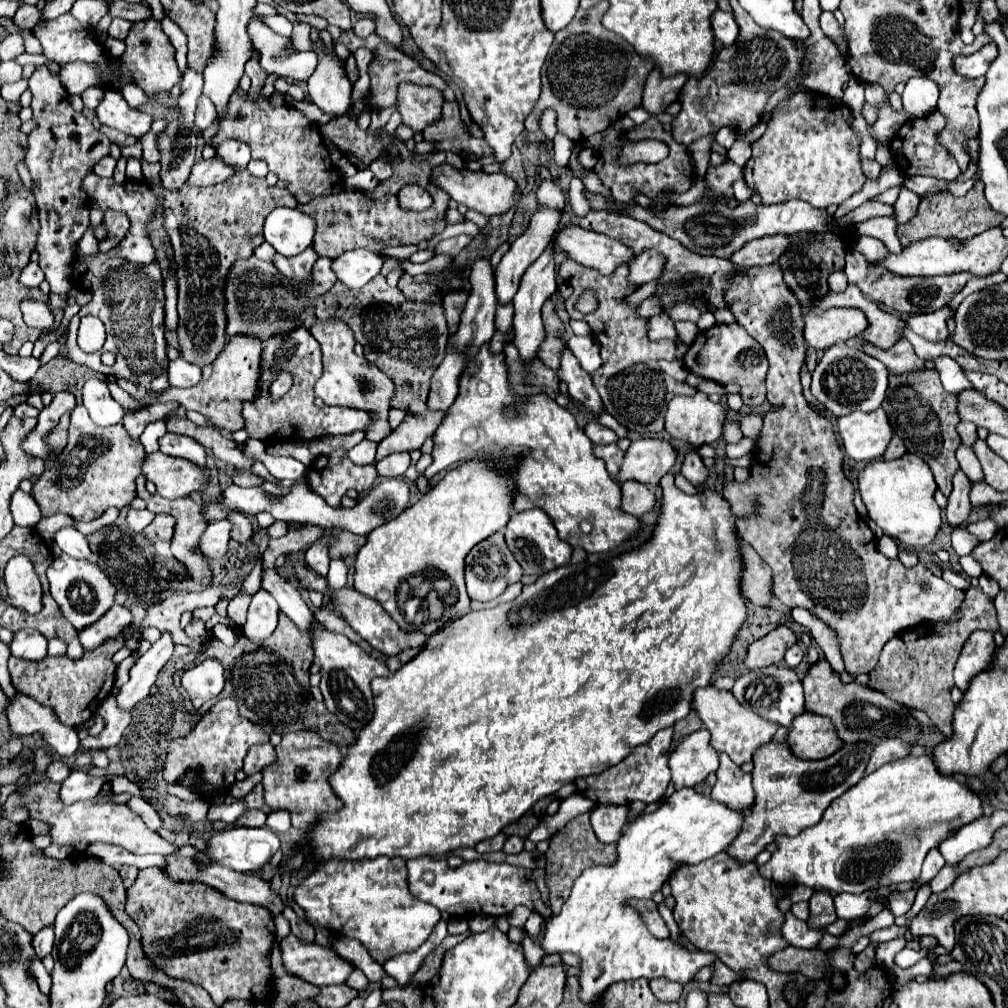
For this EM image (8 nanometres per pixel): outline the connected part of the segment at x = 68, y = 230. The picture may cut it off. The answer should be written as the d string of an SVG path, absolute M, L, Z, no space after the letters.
M38 65L28 81L32 91L32 111L38 119L38 127L28 137L26 167L32 175L34 199L40 213L40 235L36 251L40 253L38 265L50 283L50 289L66 299L70 291L72 273L72 245L80 241L84 229L88 227L90 203L86 193L80 189L80 181L92 171L92 167L110 151L110 141L82 115L72 111L68 95L58 77L50 75L44 65Z

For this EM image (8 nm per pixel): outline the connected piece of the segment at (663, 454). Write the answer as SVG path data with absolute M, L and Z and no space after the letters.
M644 437L632 441L626 451L622 469L618 473L618 483L634 479L640 483L658 485L660 479L674 467L678 449L672 447L666 439Z

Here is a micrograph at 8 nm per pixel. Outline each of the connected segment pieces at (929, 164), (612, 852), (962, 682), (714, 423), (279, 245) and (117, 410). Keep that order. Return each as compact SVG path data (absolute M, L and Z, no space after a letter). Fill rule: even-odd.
M934 111L934 113L930 113L922 119L908 121L906 125L902 125L896 131L896 135L892 137L892 155L894 155L894 161L902 165L904 175L908 175L908 177L912 177L912 175L932 175L932 177L950 179L950 181L960 175L956 159L936 139L936 133L942 131L944 125L946 125L944 115L940 115L940 111ZM916 127L920 127L920 129L916 129Z
M588 813L574 817L564 829L560 829L552 839L550 839L550 847L546 851L546 883L550 889L550 907L554 913L560 911L560 907L564 905L564 901L570 895L572 883L576 881L576 877L592 867L592 865L608 865L608 863L616 863L616 843L604 845L596 839L590 821L588 821Z
M976 631L968 637L954 667L954 683L960 691L968 687L968 681L976 673L982 673L988 667L994 649L996 649L996 643L992 639L992 633L988 631Z
M696 393L694 397L674 397L666 411L666 431L692 445L714 443L722 435L724 407L712 403L708 395Z
M290 207L274 209L264 221L264 241L280 255L294 257L312 245L314 219Z
M96 375L90 377L82 389L82 405L88 409L90 419L100 427L116 425L124 417L124 409L110 395L106 381Z

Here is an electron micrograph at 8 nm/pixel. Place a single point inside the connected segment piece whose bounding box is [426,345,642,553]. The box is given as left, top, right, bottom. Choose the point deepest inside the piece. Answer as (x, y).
(560, 475)

